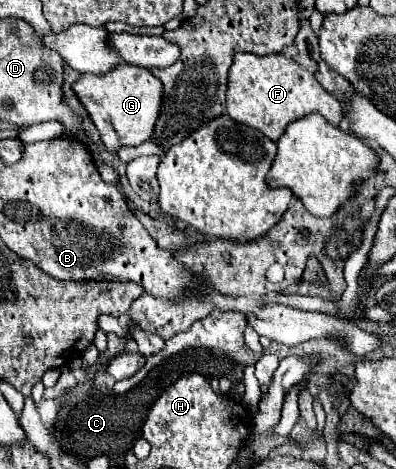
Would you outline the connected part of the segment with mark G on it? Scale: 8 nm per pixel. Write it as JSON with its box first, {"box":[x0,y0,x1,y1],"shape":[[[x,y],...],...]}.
{"box":[73,64,163,154],"shape":[[[117,64],[105,74],[81,74],[73,84],[73,92],[81,100],[91,122],[97,126],[105,152],[117,154],[121,146],[139,146],[153,134],[161,108],[163,86],[149,70],[131,64]]]}

